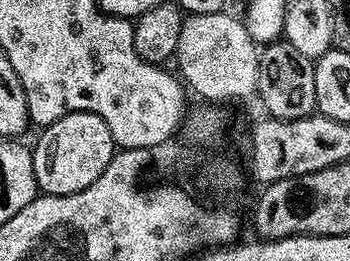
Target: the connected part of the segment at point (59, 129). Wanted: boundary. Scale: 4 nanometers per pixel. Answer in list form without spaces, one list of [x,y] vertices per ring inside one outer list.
[[[67,114],[62,116],[54,124],[43,127],[40,139],[32,150],[32,159],[34,160],[34,172],[36,173],[37,187],[46,194],[73,194],[98,180],[110,164],[114,153],[114,143],[112,133],[106,124],[97,114]]]

